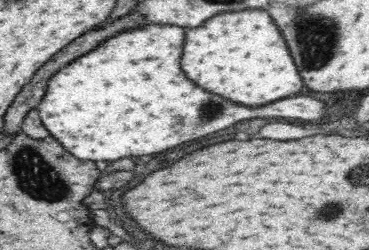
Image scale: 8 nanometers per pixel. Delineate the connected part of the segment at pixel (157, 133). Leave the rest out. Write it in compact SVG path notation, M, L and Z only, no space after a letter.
M149 24L119 32L51 76L47 92L35 110L39 110L49 134L75 158L95 162L157 154L251 118L329 118L333 122L327 105L309 96L287 97L263 108L247 108L197 88L181 70L183 40L185 30L171 24Z

